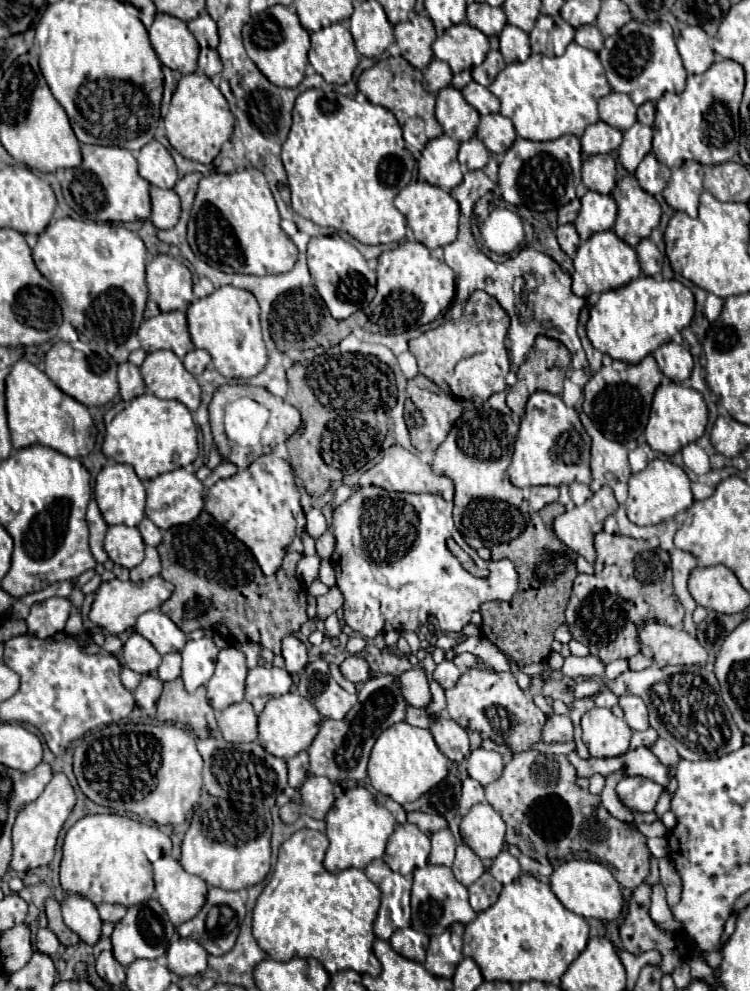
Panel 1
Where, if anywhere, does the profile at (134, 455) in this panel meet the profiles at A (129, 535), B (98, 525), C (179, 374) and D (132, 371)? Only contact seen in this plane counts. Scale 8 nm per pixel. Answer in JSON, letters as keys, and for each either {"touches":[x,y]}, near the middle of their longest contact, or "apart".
{"A":"apart","B":"apart","C":{"touches":[169,399]},"D":{"touches":[131,399]}}

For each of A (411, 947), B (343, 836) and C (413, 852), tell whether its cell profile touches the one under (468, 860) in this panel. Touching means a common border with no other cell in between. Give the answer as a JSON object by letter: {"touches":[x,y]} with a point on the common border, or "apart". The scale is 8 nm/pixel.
{"A":"apart","B":"apart","C":"apart"}

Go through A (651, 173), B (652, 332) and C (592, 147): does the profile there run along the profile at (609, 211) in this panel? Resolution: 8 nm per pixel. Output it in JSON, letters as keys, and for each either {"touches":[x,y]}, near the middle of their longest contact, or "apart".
{"A":"apart","B":"apart","C":"apart"}

